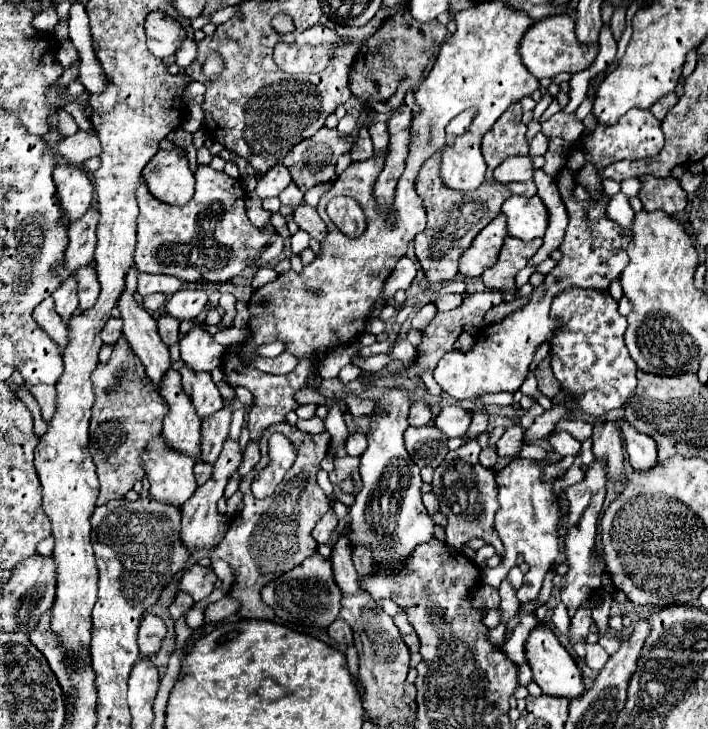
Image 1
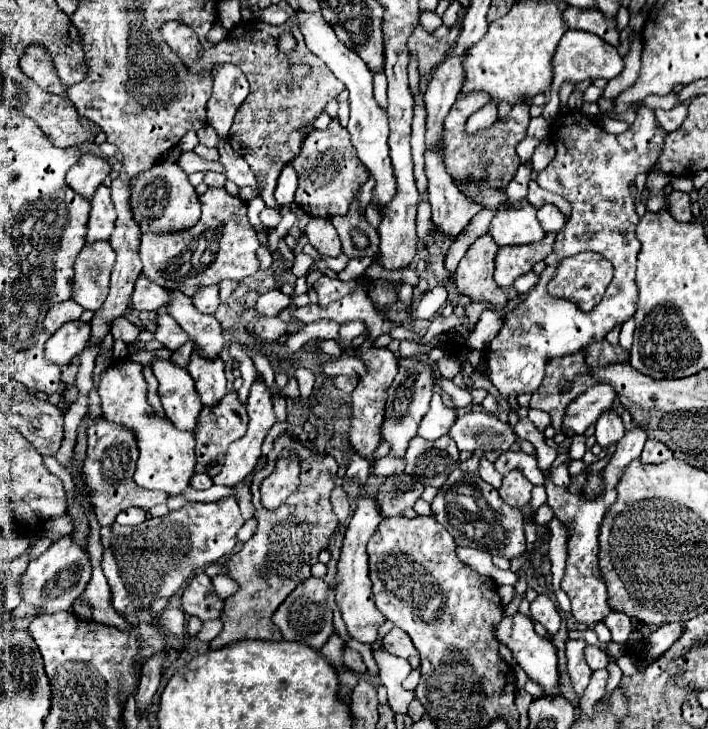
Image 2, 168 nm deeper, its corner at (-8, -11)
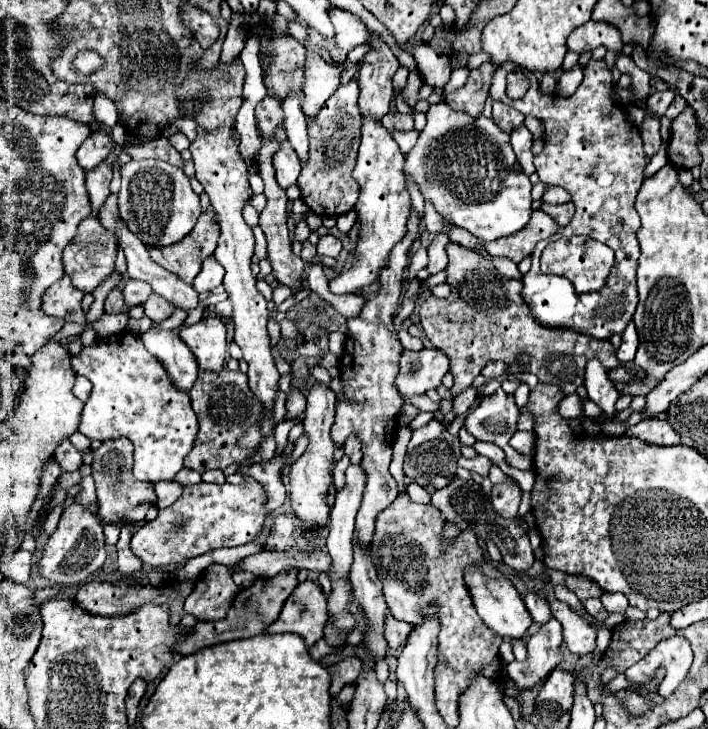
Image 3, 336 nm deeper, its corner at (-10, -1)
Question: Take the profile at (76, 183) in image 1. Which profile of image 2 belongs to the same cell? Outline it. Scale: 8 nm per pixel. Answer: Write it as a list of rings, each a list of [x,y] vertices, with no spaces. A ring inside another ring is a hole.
[[[83,153],[79,161],[69,169],[67,183],[73,191],[89,199],[93,197],[95,189],[101,185],[101,181],[107,177],[109,171],[111,167],[103,157],[95,153]]]

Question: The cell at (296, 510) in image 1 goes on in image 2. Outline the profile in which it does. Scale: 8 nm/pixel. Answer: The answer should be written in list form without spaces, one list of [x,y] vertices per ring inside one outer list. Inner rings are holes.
[[[279,435],[273,443],[273,451],[267,455],[267,467],[263,471],[259,471],[261,475],[271,475],[275,471],[275,463],[277,463],[277,457],[281,457],[283,449],[291,449],[297,457],[299,457],[299,465],[301,465],[301,473],[299,473],[299,487],[295,493],[291,493],[281,505],[279,509],[275,511],[269,511],[265,509],[261,503],[259,503],[259,475],[253,477],[251,481],[251,493],[253,493],[253,503],[257,507],[255,511],[255,517],[259,521],[257,525],[257,531],[255,535],[243,545],[241,551],[237,551],[235,555],[231,555],[231,559],[227,563],[223,563],[225,567],[229,567],[229,577],[235,579],[239,583],[239,591],[235,595],[231,595],[229,599],[225,599],[225,613],[221,615],[221,621],[223,621],[223,631],[209,643],[209,649],[221,649],[229,643],[235,643],[235,641],[243,641],[243,639],[261,639],[261,641],[281,641],[281,631],[275,627],[275,623],[271,621],[271,615],[277,611],[277,607],[281,605],[281,601],[285,601],[285,597],[297,587],[301,585],[305,579],[311,577],[311,567],[317,563],[317,555],[329,547],[329,541],[339,525],[337,521],[337,515],[333,513],[333,507],[331,507],[331,491],[335,487],[335,473],[337,473],[337,463],[331,455],[317,455],[313,453],[309,447],[305,447],[301,441],[297,441],[295,437],[289,437],[289,435]],[[259,571],[267,571],[269,577],[267,579],[261,579],[257,573]]]

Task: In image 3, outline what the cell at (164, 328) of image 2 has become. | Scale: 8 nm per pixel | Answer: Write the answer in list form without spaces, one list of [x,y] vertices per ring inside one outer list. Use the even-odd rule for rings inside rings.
[[[153,293],[147,301],[145,301],[145,315],[153,321],[153,323],[163,323],[165,319],[169,319],[175,311],[175,307],[171,303],[167,303],[163,297],[159,297],[157,293]]]

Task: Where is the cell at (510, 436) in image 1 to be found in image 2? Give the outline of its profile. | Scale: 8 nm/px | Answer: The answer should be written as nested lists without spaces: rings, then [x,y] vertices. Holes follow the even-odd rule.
[[[511,471],[503,477],[503,483],[497,491],[509,507],[521,509],[525,503],[529,503],[531,489],[533,489],[533,485],[519,471]]]

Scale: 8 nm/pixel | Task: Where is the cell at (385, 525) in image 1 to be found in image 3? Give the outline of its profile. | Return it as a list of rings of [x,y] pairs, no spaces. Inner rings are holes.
[[[403,349],[395,385],[403,399],[425,395],[429,389],[439,389],[443,375],[449,371],[449,357],[439,349],[409,351]]]

